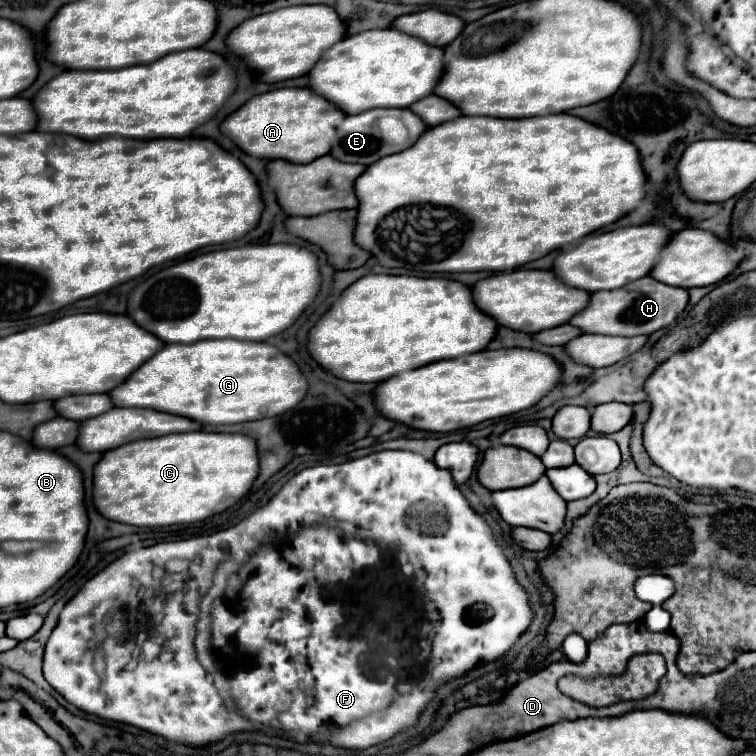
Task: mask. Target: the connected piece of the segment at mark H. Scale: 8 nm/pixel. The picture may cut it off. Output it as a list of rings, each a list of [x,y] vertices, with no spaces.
[[[644,276],[626,288],[616,290],[602,290],[592,294],[590,304],[576,314],[570,324],[578,324],[588,334],[610,334],[610,336],[638,336],[638,334],[652,334],[660,328],[670,326],[678,314],[686,308],[690,296],[688,290],[662,284],[652,276]]]

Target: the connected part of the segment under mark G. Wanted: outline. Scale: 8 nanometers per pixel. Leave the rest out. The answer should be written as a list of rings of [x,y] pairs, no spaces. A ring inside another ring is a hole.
[[[200,340],[196,344],[166,344],[144,368],[132,372],[132,376],[114,388],[110,396],[116,400],[116,406],[126,408],[152,408],[168,414],[186,416],[198,420],[202,424],[236,424],[260,418],[272,418],[286,410],[292,410],[300,404],[306,396],[308,382],[300,366],[266,342],[252,342],[252,340]]]

